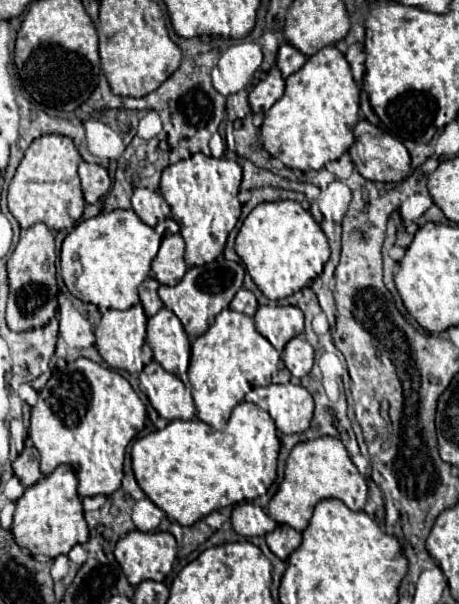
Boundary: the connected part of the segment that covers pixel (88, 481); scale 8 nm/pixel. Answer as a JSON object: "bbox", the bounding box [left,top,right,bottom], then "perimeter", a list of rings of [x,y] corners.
{"bbox":[29,358,145,496],"perimeter":[[[79,358],[67,364],[63,370],[53,370],[53,376],[39,392],[39,400],[31,410],[31,424],[29,424],[29,438],[33,440],[35,448],[39,450],[41,458],[41,472],[49,476],[59,464],[69,464],[77,472],[79,478],[79,496],[111,496],[115,490],[121,488],[123,480],[123,460],[127,444],[135,438],[137,430],[145,426],[145,406],[141,398],[135,394],[131,384],[117,372],[103,368],[87,358]]]}

